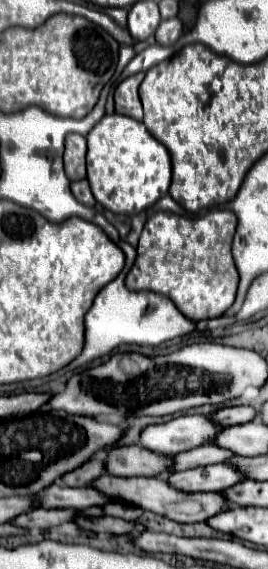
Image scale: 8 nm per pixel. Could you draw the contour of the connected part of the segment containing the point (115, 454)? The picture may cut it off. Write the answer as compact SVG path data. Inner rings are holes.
M139 445L113 447L105 459L105 471L117 477L137 477L137 475L163 475L171 467L171 457L155 455Z

